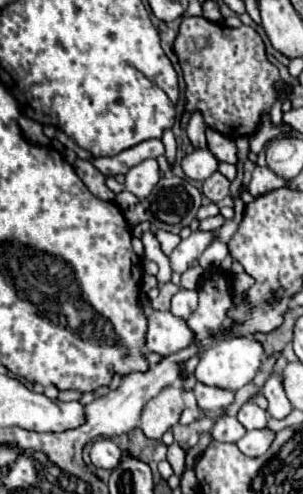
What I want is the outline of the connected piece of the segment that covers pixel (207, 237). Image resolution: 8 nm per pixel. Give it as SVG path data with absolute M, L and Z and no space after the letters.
M196 231L188 239L182 239L180 245L170 255L170 265L176 273L184 273L202 251L214 241L214 231Z

